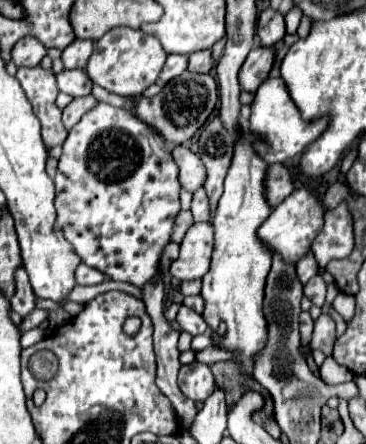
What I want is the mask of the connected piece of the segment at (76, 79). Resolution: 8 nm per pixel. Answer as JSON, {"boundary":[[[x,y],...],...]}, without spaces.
{"boundary":[[[79,68],[59,72],[59,74],[57,74],[57,86],[59,86],[61,92],[71,94],[73,98],[77,98],[77,96],[87,96],[87,94],[91,94],[91,90],[93,90],[91,78],[87,76],[85,70],[79,70]]]}

